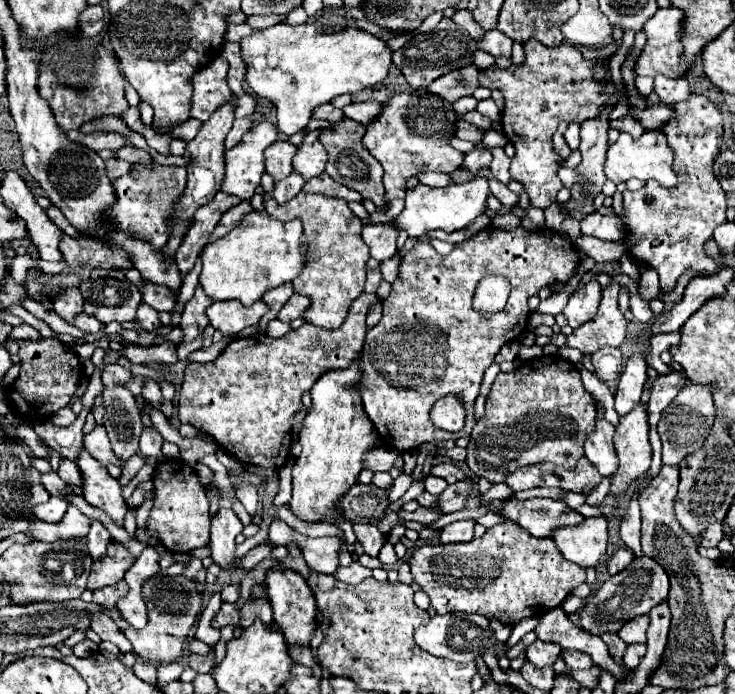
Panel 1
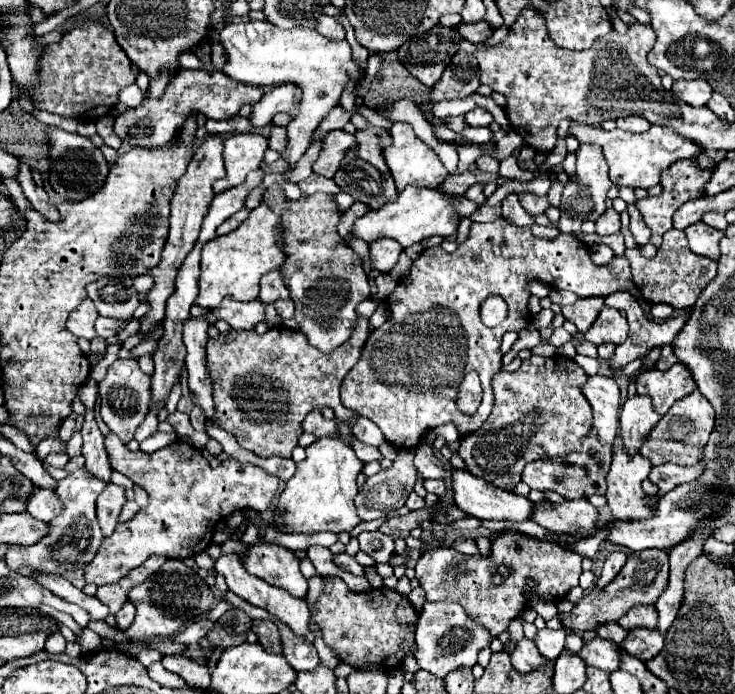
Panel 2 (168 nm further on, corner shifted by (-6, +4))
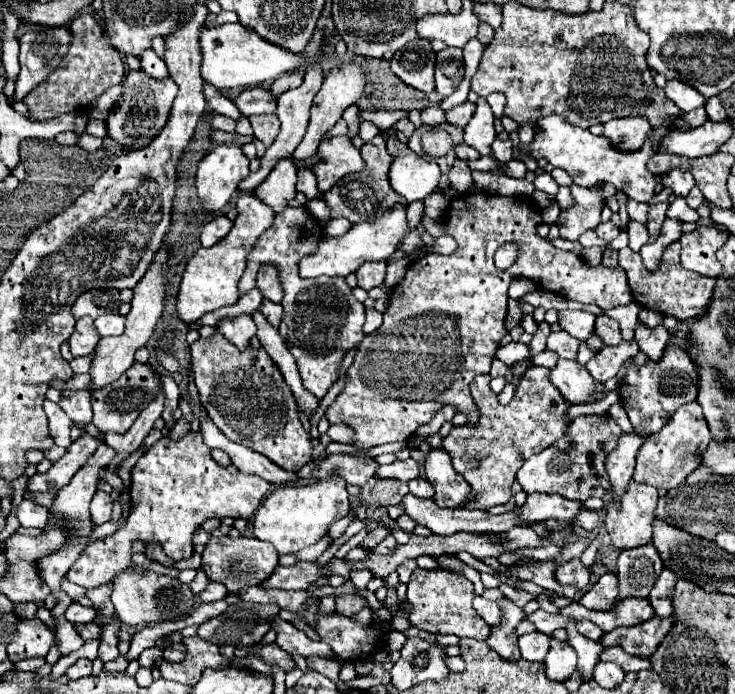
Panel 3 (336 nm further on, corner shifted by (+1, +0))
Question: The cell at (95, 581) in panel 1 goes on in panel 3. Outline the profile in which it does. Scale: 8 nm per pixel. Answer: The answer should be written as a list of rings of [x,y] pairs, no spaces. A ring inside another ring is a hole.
[[[189,431],[179,441],[171,441],[169,437],[157,441],[133,467],[131,481],[131,513],[127,523],[113,535],[95,539],[83,549],[67,573],[71,583],[77,583],[85,589],[111,583],[129,567],[135,553],[135,541],[141,541],[143,545],[159,545],[165,555],[175,561],[189,559],[193,555],[193,535],[207,519],[249,519],[259,509],[271,487],[271,483],[257,475],[233,475],[215,463],[199,431]]]

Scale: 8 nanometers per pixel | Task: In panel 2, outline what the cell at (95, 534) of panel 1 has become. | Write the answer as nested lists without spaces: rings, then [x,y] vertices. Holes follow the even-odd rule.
[[[110,483],[106,485],[106,489],[98,495],[98,503],[96,503],[96,511],[98,511],[98,521],[102,527],[102,535],[110,535],[118,523],[118,515],[122,505],[126,503],[124,497],[124,489]]]

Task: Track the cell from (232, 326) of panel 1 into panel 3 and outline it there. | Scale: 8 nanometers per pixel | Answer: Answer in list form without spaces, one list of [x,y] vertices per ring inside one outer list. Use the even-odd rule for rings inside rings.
[[[239,315],[239,317],[227,317],[217,323],[217,331],[225,335],[235,347],[245,349],[255,335],[255,323],[251,315]]]

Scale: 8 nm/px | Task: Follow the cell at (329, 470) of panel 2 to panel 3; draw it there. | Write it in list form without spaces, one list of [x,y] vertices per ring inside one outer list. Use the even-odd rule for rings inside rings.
[[[341,477],[323,479],[309,485],[277,487],[253,517],[253,533],[261,541],[273,543],[277,553],[295,553],[317,543],[329,527],[349,513],[347,483]]]

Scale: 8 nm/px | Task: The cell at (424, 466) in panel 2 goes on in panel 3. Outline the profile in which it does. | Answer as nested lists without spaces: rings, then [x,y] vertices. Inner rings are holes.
[[[415,459],[407,461],[395,461],[391,465],[381,465],[377,469],[377,475],[383,479],[399,479],[399,481],[411,481],[421,475],[421,465]]]

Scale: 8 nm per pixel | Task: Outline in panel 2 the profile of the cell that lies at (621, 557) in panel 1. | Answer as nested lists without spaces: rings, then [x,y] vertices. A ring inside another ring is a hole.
[[[618,551],[612,553],[606,559],[606,563],[604,563],[604,569],[602,569],[602,575],[600,575],[596,587],[606,587],[620,573],[620,569],[624,567],[624,563],[626,563],[626,555],[624,553],[618,553]]]

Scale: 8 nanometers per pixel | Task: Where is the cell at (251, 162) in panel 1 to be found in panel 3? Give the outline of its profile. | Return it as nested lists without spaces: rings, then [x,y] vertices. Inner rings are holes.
[[[219,145],[215,147],[211,153],[207,153],[203,157],[203,161],[199,163],[197,169],[197,193],[201,197],[203,209],[205,211],[221,211],[225,207],[225,203],[229,201],[229,197],[233,195],[233,191],[237,189],[239,181],[245,179],[249,175],[249,157],[241,151],[239,145]]]

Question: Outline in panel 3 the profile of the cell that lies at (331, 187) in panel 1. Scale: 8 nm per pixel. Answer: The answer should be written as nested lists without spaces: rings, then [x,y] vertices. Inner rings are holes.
[[[303,169],[299,171],[299,179],[297,179],[297,191],[305,193],[307,199],[317,199],[321,195],[321,191],[317,189],[317,183],[315,183],[315,175],[311,169]]]

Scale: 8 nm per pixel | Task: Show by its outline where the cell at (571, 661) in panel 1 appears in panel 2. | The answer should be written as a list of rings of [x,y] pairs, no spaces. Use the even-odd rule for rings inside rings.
[[[596,637],[594,641],[590,641],[582,647],[580,657],[584,659],[584,663],[610,673],[610,671],[616,671],[620,667],[622,647],[618,643],[610,643],[606,639]]]

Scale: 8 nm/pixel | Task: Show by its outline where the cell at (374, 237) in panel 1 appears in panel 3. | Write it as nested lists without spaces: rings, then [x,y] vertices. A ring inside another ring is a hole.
[[[367,261],[367,263],[363,263],[357,271],[359,287],[369,291],[377,285],[383,285],[385,273],[387,273],[387,261]]]

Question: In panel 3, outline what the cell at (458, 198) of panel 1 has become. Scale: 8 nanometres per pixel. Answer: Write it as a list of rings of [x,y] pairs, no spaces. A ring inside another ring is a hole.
[[[397,203],[395,207],[387,209],[379,219],[373,223],[361,221],[355,223],[345,235],[341,237],[325,237],[323,243],[319,243],[317,251],[303,259],[299,263],[299,275],[303,277],[319,277],[319,275],[329,275],[329,277],[347,277],[349,273],[357,271],[361,263],[365,261],[381,261],[389,259],[397,249],[403,237],[409,233],[409,223],[407,223],[407,207]]]

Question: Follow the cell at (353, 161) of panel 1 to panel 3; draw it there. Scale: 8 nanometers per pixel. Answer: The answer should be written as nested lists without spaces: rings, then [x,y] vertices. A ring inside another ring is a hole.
[[[377,135],[373,141],[369,141],[361,147],[361,155],[363,155],[365,169],[361,173],[345,175],[327,193],[323,193],[323,199],[331,207],[331,217],[345,217],[351,223],[375,221],[379,215],[383,215],[383,211],[391,209],[395,203],[407,203],[389,185],[387,171],[389,171],[389,165],[391,165],[391,155],[387,153],[385,139],[381,135]]]

